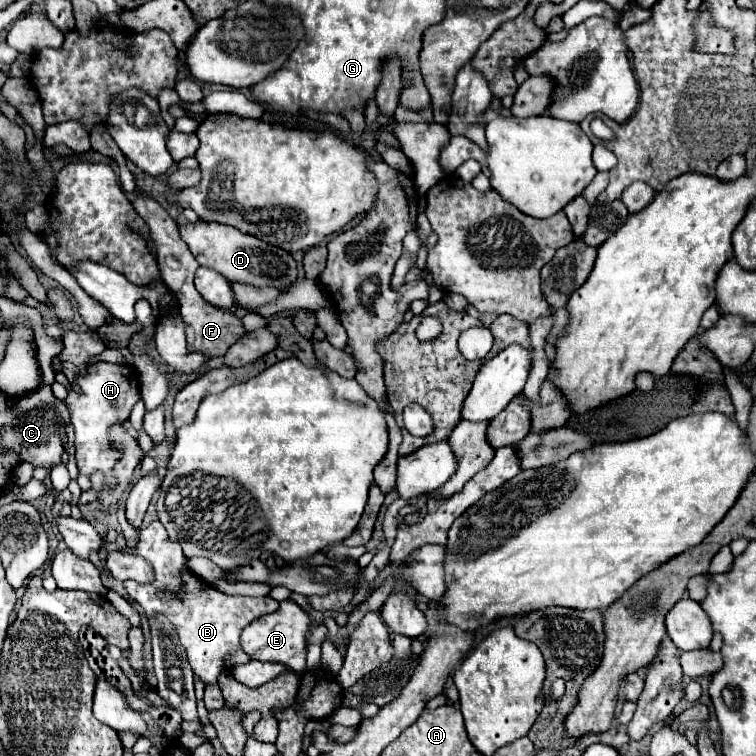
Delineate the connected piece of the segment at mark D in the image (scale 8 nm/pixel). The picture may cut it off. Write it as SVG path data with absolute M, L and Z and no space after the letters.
M199 219L197 223L179 225L179 231L181 231L181 239L189 245L199 265L215 269L231 283L239 281L239 283L247 283L255 287L277 287L285 291L291 283L297 281L297 263L287 251L283 251L281 247L267 245L253 235L245 235L243 231L237 231L235 227L213 223L213 221L207 223Z

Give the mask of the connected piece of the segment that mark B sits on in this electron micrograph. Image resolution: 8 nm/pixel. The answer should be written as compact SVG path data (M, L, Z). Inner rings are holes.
M153 521L149 527L139 527L137 531L141 537L137 549L125 547L123 551L147 559L155 569L155 583L141 585L135 581L125 581L125 589L127 589L129 597L145 609L145 613L149 617L155 613L163 613L169 617L169 621L177 629L179 643L187 651L193 673L205 683L217 683L219 673L225 673L225 671L233 669L235 665L249 663L251 659L243 653L239 635L257 617L279 609L279 603L275 599L271 599L269 595L265 595L265 597L231 597L231 595L225 595L225 593L217 591L215 587L207 585L197 575L189 573L181 545L167 537L167 531L159 521Z

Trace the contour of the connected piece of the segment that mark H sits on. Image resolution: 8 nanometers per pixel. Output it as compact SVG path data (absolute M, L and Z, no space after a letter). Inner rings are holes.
M95 363L85 369L83 375L77 375L71 381L71 387L67 391L65 405L71 413L71 425L75 429L75 457L79 473L91 475L95 471L101 471L107 475L107 485L115 485L115 479L111 477L111 471L121 459L121 451L109 437L111 425L123 425L129 419L129 413L133 405L141 399L139 393L139 381L137 373L131 365L117 365L117 363Z

